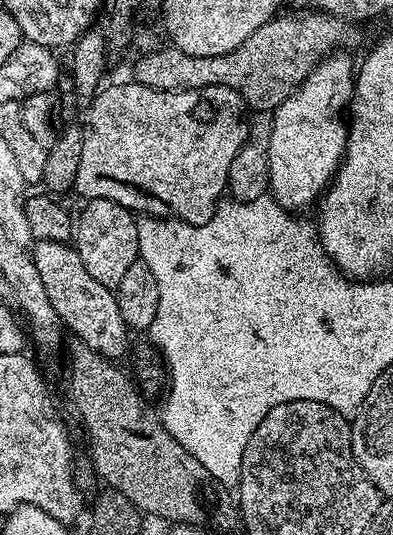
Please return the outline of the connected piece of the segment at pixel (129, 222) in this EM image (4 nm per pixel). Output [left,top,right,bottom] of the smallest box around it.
[74,197,140,290]

